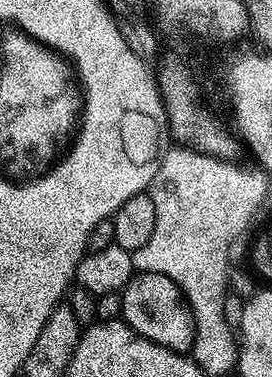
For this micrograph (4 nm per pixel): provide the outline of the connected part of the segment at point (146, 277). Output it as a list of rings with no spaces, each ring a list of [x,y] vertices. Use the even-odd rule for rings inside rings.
[[[144,271],[135,274],[133,279],[121,291],[121,318],[136,333],[148,337],[148,341],[156,341],[164,349],[172,349],[183,353],[193,352],[194,349],[194,315],[186,304],[182,290],[168,277],[160,273]]]

